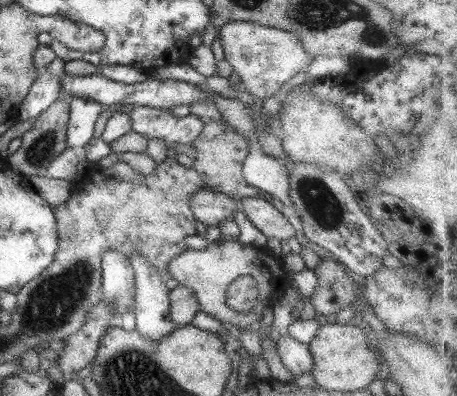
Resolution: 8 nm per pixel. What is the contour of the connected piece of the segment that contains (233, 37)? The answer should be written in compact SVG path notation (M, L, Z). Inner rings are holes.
M234 21L218 27L223 58L232 66L239 77L242 89L247 90L261 102L270 95L277 96L286 79L294 77L298 69L311 59L304 51L301 41L290 32L274 26L260 26L250 21Z

